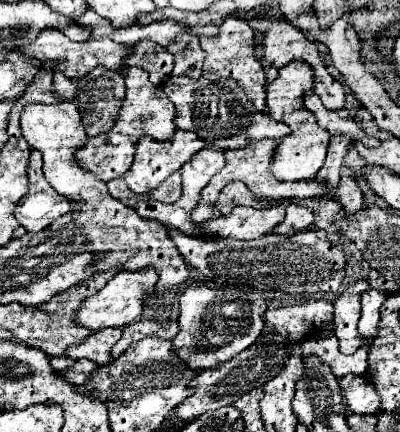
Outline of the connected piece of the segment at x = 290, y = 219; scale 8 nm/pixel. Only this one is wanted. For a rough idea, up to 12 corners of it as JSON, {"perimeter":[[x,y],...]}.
{"perimeter":[[287,204],[285,220],[273,230],[291,236],[313,224],[315,214]]}

